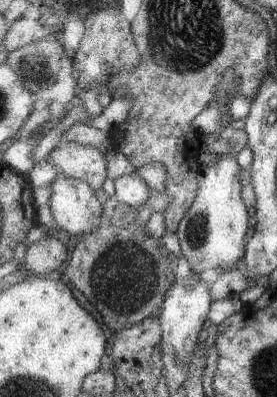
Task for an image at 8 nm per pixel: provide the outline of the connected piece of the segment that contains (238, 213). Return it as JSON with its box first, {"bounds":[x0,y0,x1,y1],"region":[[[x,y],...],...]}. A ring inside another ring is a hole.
{"bounds":[177,154,254,272],"region":[[[222,154],[220,161],[215,166],[201,165],[199,195],[195,198],[186,216],[182,217],[177,231],[180,237],[182,257],[186,259],[193,272],[211,271],[211,269],[219,269],[219,267],[235,267],[241,259],[244,259],[247,235],[249,235],[249,229],[253,226],[254,220],[252,207],[243,197],[244,186],[240,180],[242,171],[243,169],[233,154]]]}

